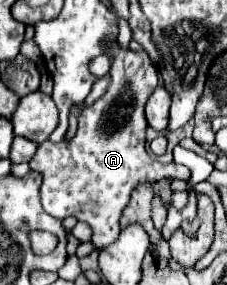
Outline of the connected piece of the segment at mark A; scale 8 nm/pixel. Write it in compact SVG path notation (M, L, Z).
M117 41L107 45L113 57L111 85L107 93L87 107L79 117L77 135L71 141L43 141L29 161L31 171L41 173L41 203L57 219L73 216L93 229L95 249L111 245L119 237L119 217L129 203L131 191L143 181L181 179L189 181L191 171L179 163L159 163L145 149L145 103L159 83L159 71L145 51L121 49Z

